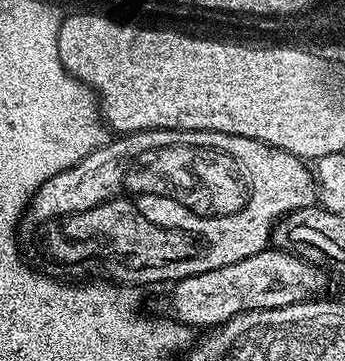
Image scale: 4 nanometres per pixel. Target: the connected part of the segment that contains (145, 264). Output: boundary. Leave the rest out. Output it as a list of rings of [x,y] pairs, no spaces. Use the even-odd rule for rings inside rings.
[[[150,129],[129,132],[116,139],[118,140],[109,140],[98,150],[91,151],[78,165],[50,177],[32,196],[32,201],[25,210],[24,218],[21,220],[21,230],[33,232],[33,234],[38,233],[38,235],[48,235],[48,231],[52,231],[52,235],[56,235],[56,227],[60,227],[60,231],[68,231],[68,227],[64,227],[62,219],[70,217],[76,212],[86,212],[93,209],[98,212],[98,215],[88,215],[88,219],[80,219],[80,227],[72,227],[72,231],[76,231],[76,235],[80,235],[80,243],[38,243],[38,253],[44,258],[43,270],[53,277],[59,277],[65,281],[97,279],[121,285],[140,285],[140,282],[145,279],[148,283],[168,285],[175,280],[185,279],[191,275],[210,273],[210,269],[222,269],[222,265],[234,265],[234,261],[246,261],[246,257],[265,250],[269,246],[272,228],[276,226],[277,219],[303,207],[311,207],[318,199],[318,184],[305,160],[277,147],[266,145],[262,141],[254,141],[250,137],[238,137],[234,133],[218,133],[217,131]],[[150,229],[156,229],[156,232],[153,233],[152,240],[144,247],[143,241],[140,240],[140,231]]]

